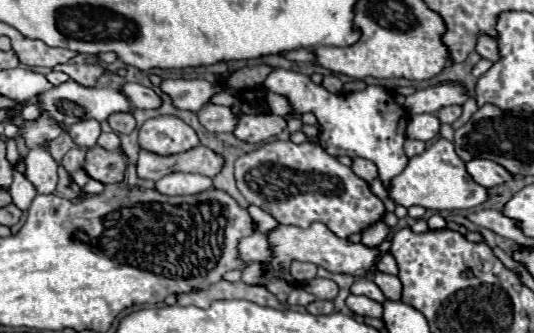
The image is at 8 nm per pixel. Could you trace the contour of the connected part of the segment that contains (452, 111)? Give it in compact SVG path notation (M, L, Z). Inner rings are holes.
M457 105L443 107L443 109L437 111L437 117L439 117L441 123L449 123L451 125L451 123L455 123L461 117L461 107L457 107Z

